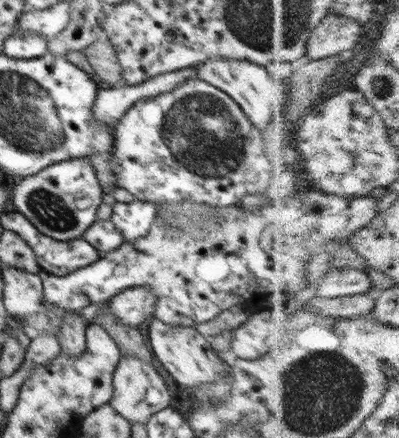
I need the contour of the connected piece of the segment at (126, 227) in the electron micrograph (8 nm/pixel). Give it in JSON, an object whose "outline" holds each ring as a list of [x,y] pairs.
{"outline":[[[135,199],[130,203],[118,202],[112,206],[110,220],[121,232],[125,242],[135,242],[150,230],[156,219],[156,212],[156,203]]]}

